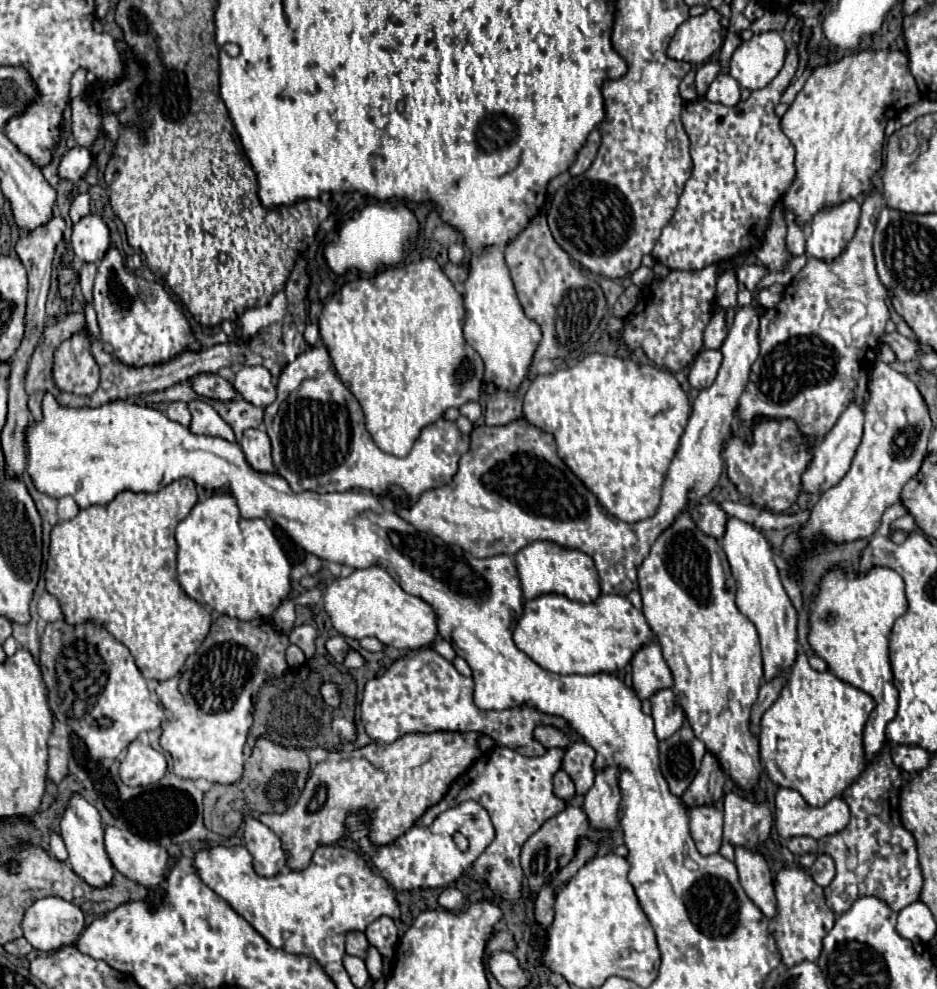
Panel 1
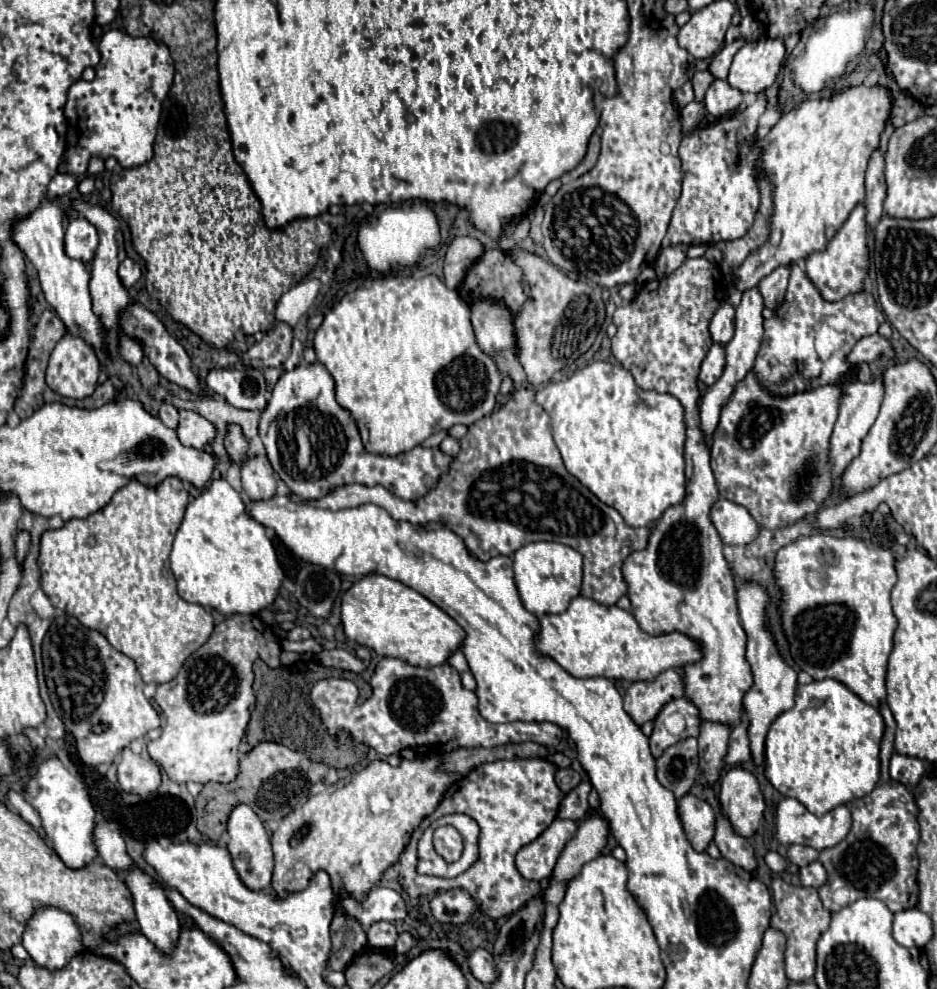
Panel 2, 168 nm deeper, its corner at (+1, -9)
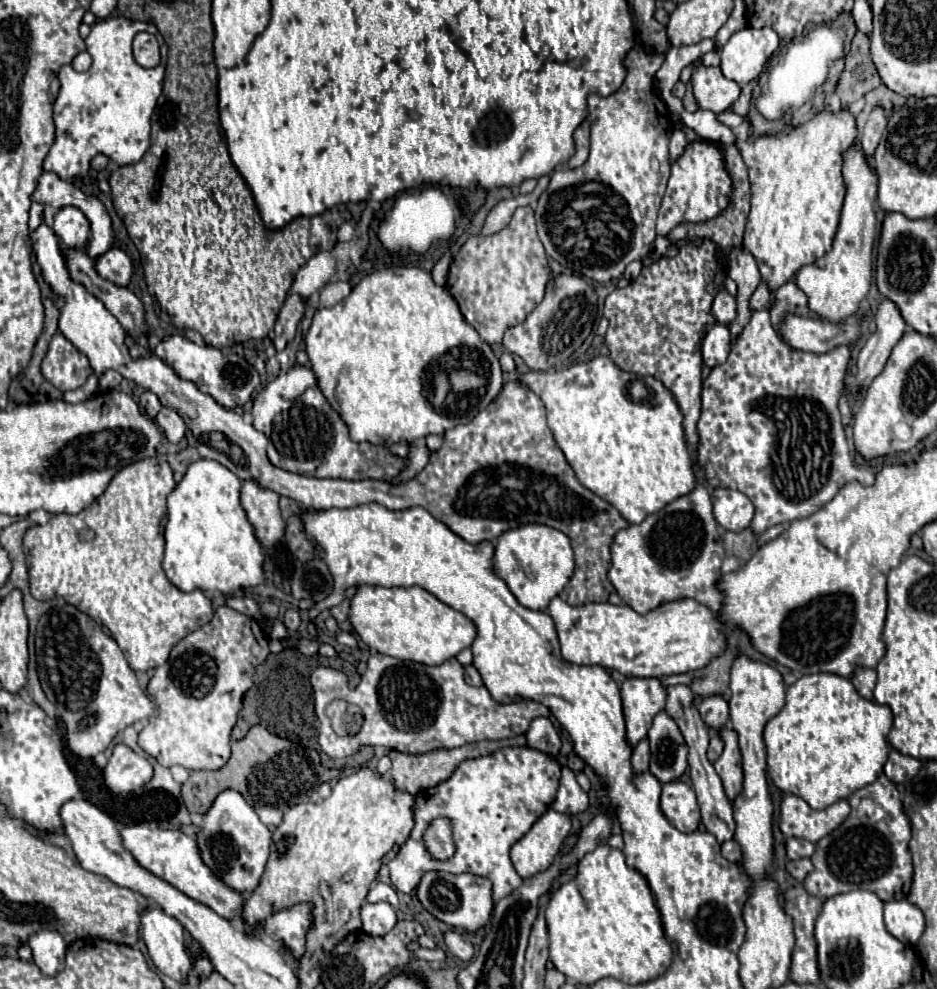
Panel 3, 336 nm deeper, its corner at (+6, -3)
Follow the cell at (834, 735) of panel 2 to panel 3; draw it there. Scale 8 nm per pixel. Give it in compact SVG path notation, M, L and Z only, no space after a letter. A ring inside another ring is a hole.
M834 673L804 675L804 677L800 677L796 683L792 683L792 685L788 687L788 691L786 691L786 705L782 707L782 711L780 711L776 717L772 717L772 719L766 723L764 743L766 743L766 751L768 751L768 775L770 775L770 779L774 781L774 785L776 785L778 789L782 789L784 793L792 793L792 795L802 797L812 809L826 809L828 805L832 805L832 803L836 803L836 801L840 801L840 799L850 797L854 791L858 791L858 787L864 787L866 783L874 783L874 779L878 777L878 773L882 771L882 767L884 767L884 763L886 763L886 755L888 755L886 737L888 737L890 727L892 727L892 711L890 711L886 705L878 705L878 703L872 703L872 701L860 697L850 679L840 677L840 675L834 675Z

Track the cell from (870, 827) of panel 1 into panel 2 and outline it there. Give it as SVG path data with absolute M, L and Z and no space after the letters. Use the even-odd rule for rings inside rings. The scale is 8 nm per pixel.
M885 703L879 705L879 713L885 719L885 737L881 743L881 781L877 783L877 787L861 797L861 799L853 799L849 803L851 815L853 815L853 827L849 831L849 835L835 847L823 849L819 855L819 863L827 869L827 883L823 887L819 887L819 897L825 905L825 909L829 909L831 913L843 909L845 905L851 905L855 899L861 897L873 897L883 901L893 913L903 911L903 909L911 909L917 905L919 899L919 887L917 887L917 867L919 867L919 859L917 859L917 843L919 843L919 823L917 823L917 805L913 795L899 785L899 781L891 781L891 775L887 773L889 769L889 759L893 753L893 733L895 733L895 719L889 711L889 707Z

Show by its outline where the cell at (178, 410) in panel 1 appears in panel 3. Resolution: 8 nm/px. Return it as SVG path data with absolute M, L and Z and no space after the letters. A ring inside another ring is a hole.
M144 391L144 393L142 393L142 397L140 397L140 403L142 403L142 407L144 407L146 415L148 415L148 417L152 417L152 419L154 419L154 417L160 413L160 409L162 409L160 399L158 399L152 391Z

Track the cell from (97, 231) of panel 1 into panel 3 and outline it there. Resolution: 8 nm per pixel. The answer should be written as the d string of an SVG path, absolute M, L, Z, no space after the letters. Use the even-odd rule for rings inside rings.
M64 207L56 213L52 229L68 249L82 249L90 237L90 223L76 207Z

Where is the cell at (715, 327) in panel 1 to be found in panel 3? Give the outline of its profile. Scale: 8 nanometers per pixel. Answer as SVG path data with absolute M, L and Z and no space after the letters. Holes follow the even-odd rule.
M722 289L712 303L712 315L720 325L728 325L736 317L736 299Z

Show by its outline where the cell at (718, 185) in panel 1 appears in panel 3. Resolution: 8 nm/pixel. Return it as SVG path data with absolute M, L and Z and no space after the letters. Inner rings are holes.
M692 141L686 145L684 153L672 163L672 175L668 179L668 189L662 199L656 233L666 237L680 223L706 223L716 219L726 211L732 201L732 179L726 171L724 153L714 141Z

